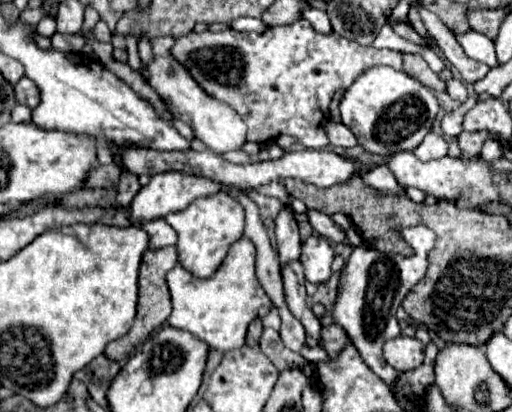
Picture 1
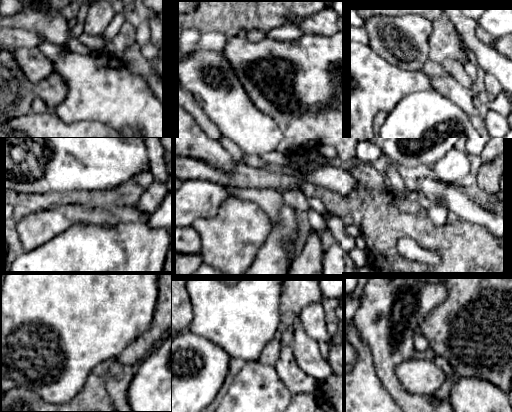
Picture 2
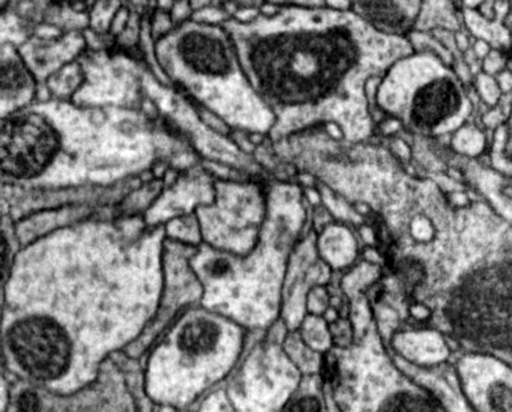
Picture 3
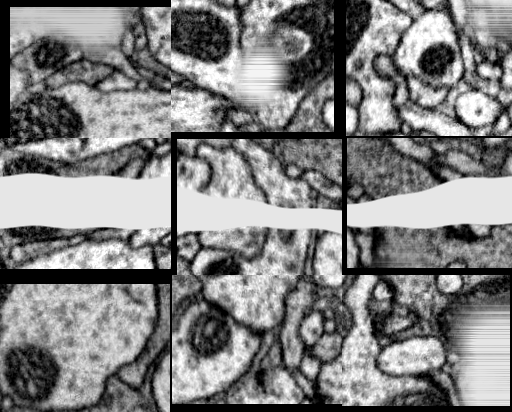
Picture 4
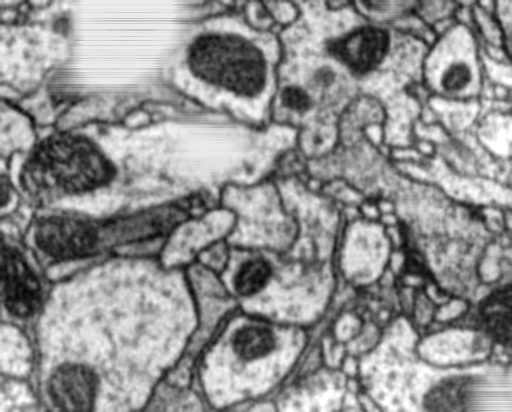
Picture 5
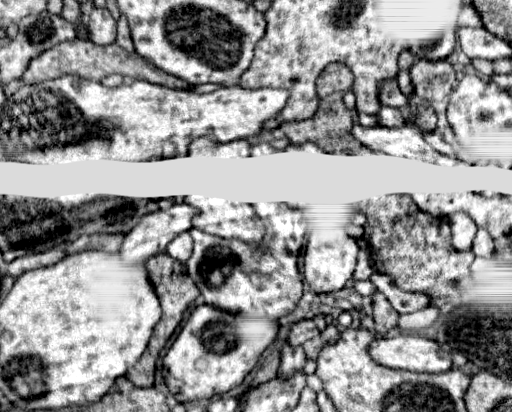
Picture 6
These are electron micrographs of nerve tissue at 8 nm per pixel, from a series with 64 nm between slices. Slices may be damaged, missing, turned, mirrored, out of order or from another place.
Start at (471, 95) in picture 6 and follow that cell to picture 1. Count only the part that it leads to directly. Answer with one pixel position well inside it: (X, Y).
(435, 146)

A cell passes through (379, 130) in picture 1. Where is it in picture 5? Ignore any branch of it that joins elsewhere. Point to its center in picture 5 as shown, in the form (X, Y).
(451, 68)

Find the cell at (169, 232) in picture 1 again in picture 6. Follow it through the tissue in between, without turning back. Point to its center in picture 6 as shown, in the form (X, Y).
(181, 248)

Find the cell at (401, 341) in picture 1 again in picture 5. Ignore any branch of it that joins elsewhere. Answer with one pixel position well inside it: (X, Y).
(450, 346)

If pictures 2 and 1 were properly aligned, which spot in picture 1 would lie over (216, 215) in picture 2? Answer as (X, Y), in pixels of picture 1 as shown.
(187, 211)

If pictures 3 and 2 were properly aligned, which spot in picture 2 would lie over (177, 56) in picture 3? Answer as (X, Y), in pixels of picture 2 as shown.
(185, 74)

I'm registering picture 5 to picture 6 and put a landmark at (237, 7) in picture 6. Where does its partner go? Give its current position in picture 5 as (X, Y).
(259, 31)

